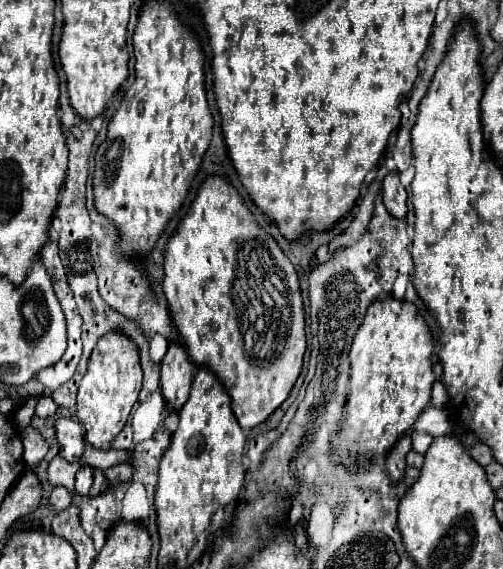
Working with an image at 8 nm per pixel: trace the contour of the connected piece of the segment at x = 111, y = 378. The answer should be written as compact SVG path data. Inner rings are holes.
M107 333L91 353L87 373L77 391L77 417L85 425L85 441L95 449L107 449L125 427L141 391L141 365L135 343L119 333Z

